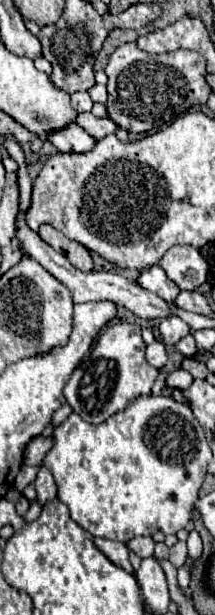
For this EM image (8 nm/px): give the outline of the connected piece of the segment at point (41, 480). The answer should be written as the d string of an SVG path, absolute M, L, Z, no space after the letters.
M42 466L40 468L40 472L38 472L38 476L36 476L36 482L34 482L34 486L36 486L36 492L38 492L38 496L36 496L36 502L40 504L40 506L44 506L46 502L50 502L50 500L54 500L56 498L56 484L54 484L54 478L52 478L52 474Z

